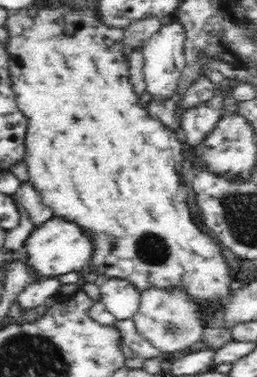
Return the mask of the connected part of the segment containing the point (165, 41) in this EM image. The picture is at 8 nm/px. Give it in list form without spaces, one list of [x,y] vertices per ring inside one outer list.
[[[176,18],[170,24],[164,24],[143,42],[143,74],[145,76],[146,90],[155,100],[176,99],[176,86],[180,74],[186,64],[185,57],[186,31],[184,25]]]

